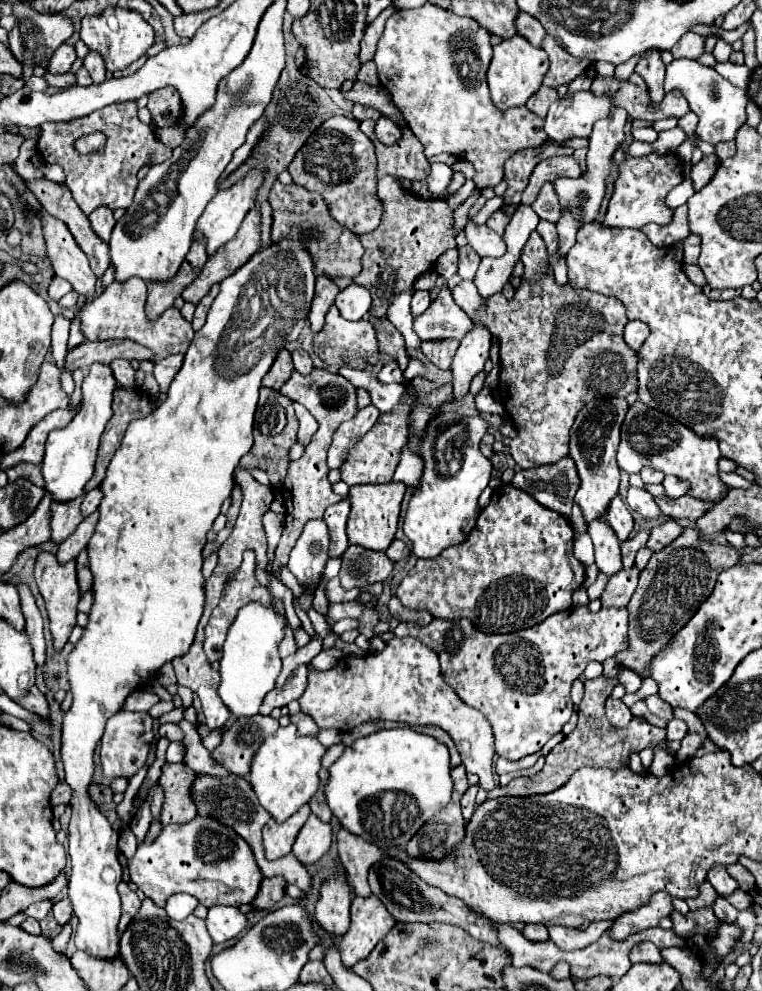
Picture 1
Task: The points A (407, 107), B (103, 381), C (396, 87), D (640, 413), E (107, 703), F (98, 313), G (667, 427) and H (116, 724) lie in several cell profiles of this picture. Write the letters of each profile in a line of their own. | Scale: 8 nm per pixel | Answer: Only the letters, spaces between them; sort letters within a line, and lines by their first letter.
A C
B
D G
E
F
H

